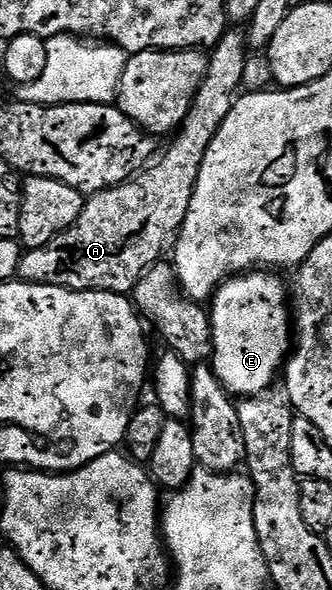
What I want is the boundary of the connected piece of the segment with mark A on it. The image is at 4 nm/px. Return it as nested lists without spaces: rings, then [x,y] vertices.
[[[228,27],[223,37],[219,39],[219,43],[210,49],[205,78],[193,98],[189,114],[174,133],[175,141],[164,152],[162,149],[158,159],[148,164],[142,172],[138,172],[130,180],[86,197],[77,222],[73,222],[69,230],[57,234],[57,238],[45,242],[45,246],[24,251],[19,263],[18,279],[28,284],[61,286],[74,292],[134,293],[137,282],[143,277],[144,272],[148,272],[152,266],[160,263],[166,257],[163,255],[166,252],[168,255],[179,241],[179,231],[183,229],[183,223],[189,214],[189,206],[193,202],[197,174],[201,174],[201,162],[205,162],[205,150],[209,150],[209,142],[213,142],[217,130],[221,130],[225,114],[229,114],[229,110],[235,105],[237,93],[243,82],[248,55],[246,27]]]

